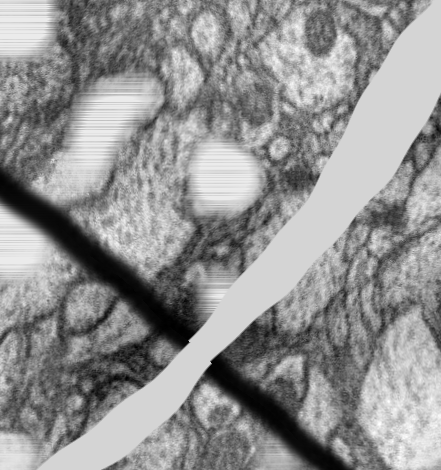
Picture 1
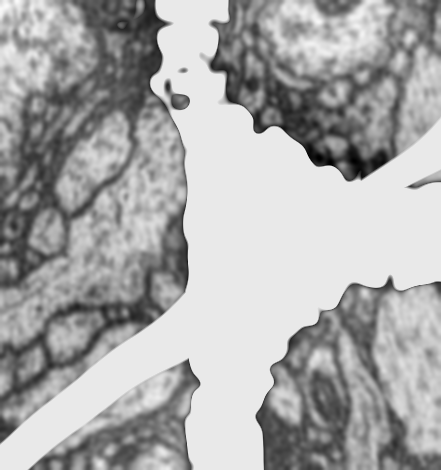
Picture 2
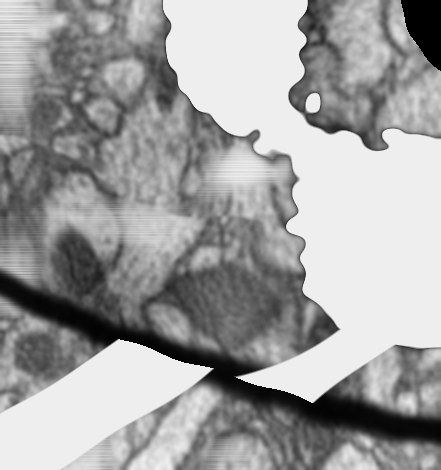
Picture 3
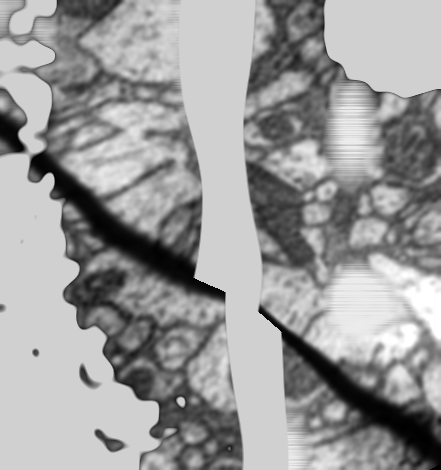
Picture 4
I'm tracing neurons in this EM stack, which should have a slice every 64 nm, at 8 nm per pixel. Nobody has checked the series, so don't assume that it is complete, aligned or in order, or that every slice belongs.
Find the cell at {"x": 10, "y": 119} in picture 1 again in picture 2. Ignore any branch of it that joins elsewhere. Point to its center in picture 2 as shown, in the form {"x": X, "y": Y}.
{"x": 38, "y": 105}

